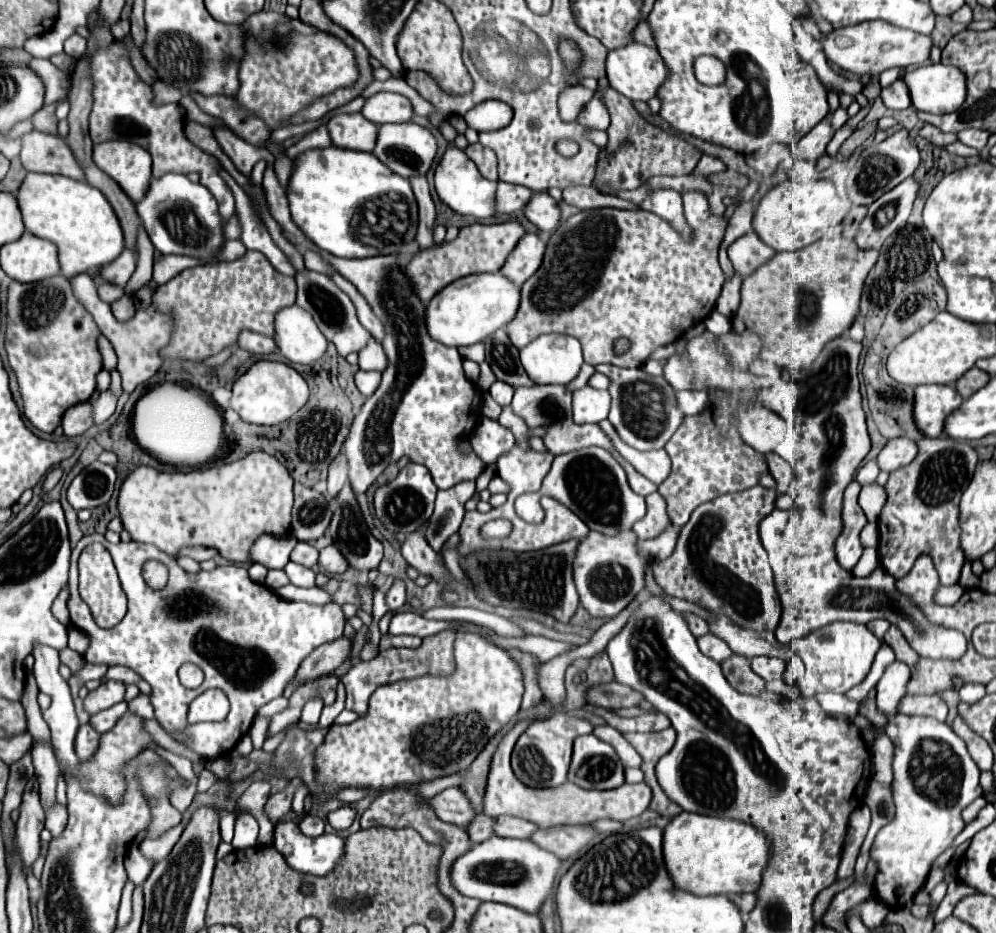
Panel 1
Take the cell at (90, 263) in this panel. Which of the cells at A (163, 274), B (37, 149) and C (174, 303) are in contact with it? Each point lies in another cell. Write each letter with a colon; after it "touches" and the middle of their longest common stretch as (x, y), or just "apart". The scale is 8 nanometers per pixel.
A: apart
B: touches (57, 174)
C: apart

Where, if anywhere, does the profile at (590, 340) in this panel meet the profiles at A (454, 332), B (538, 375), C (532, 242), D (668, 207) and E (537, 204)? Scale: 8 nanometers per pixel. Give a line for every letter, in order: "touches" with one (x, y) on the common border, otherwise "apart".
A: touches (517, 308)
B: touches (559, 333)
C: touches (541, 263)
D: touches (671, 223)
E: touches (556, 229)

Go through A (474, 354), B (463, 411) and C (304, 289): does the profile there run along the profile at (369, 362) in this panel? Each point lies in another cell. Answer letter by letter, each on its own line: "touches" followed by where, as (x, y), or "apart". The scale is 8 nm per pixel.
A: apart
B: touches (385, 356)
C: touches (364, 345)

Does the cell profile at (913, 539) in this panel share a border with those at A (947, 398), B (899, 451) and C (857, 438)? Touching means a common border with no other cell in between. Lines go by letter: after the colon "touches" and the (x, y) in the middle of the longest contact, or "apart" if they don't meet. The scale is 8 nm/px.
A: touches (935, 437)
B: touches (910, 461)
C: touches (887, 572)

